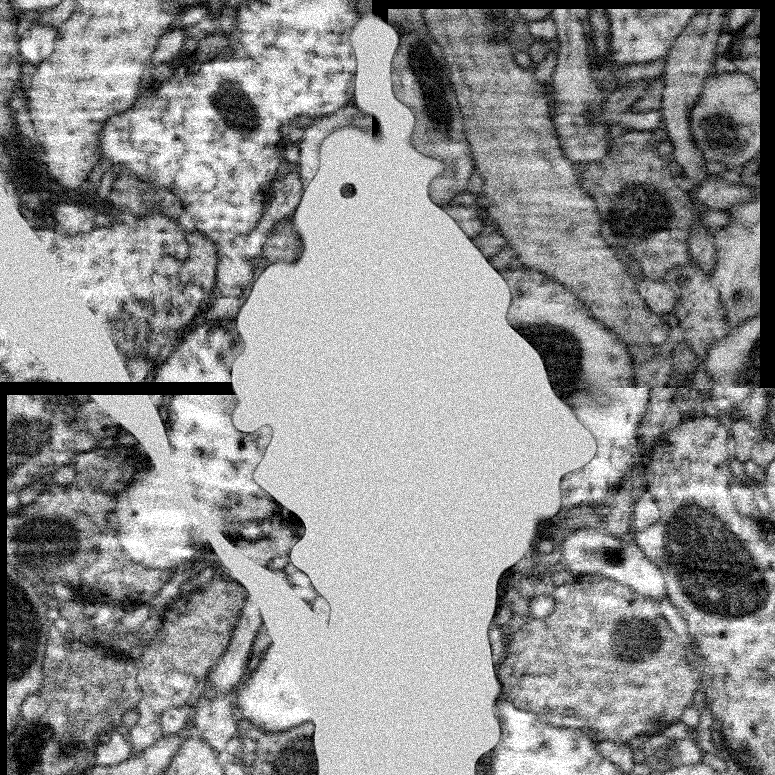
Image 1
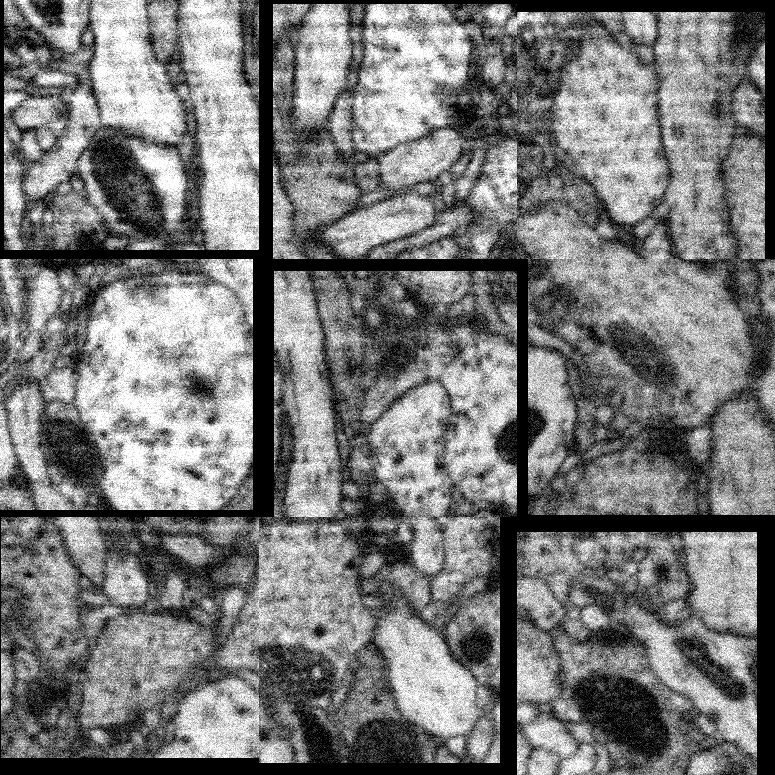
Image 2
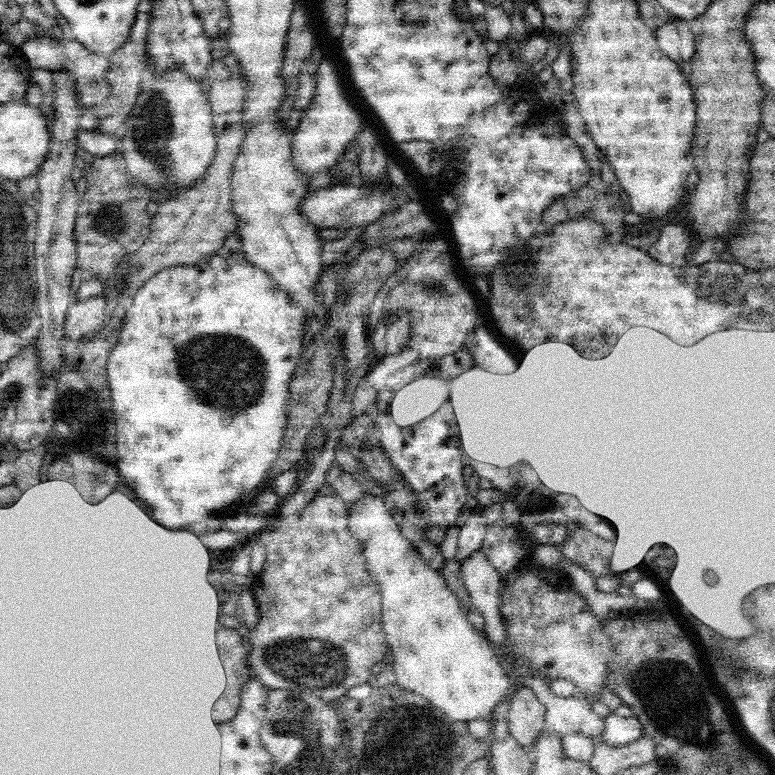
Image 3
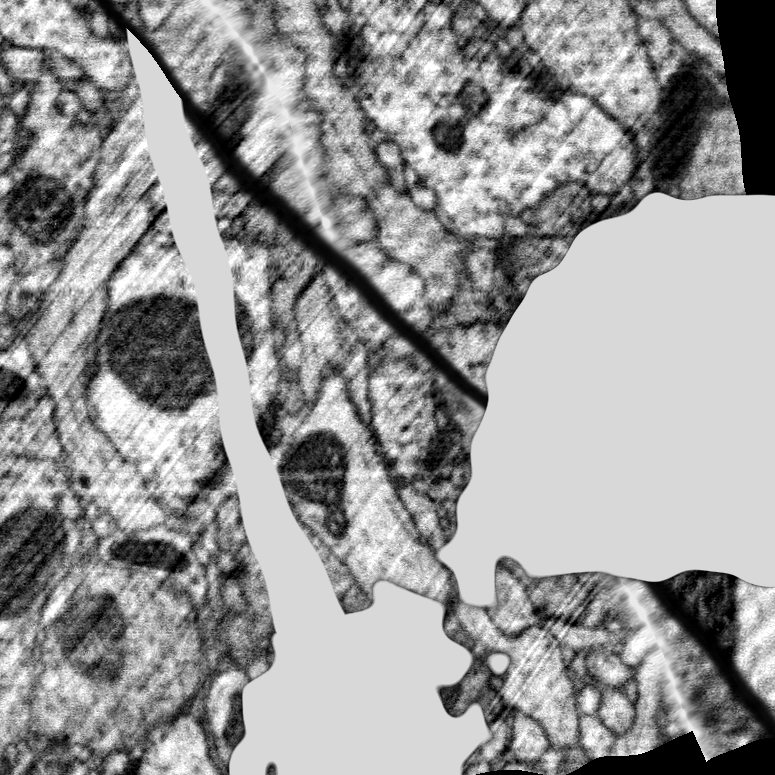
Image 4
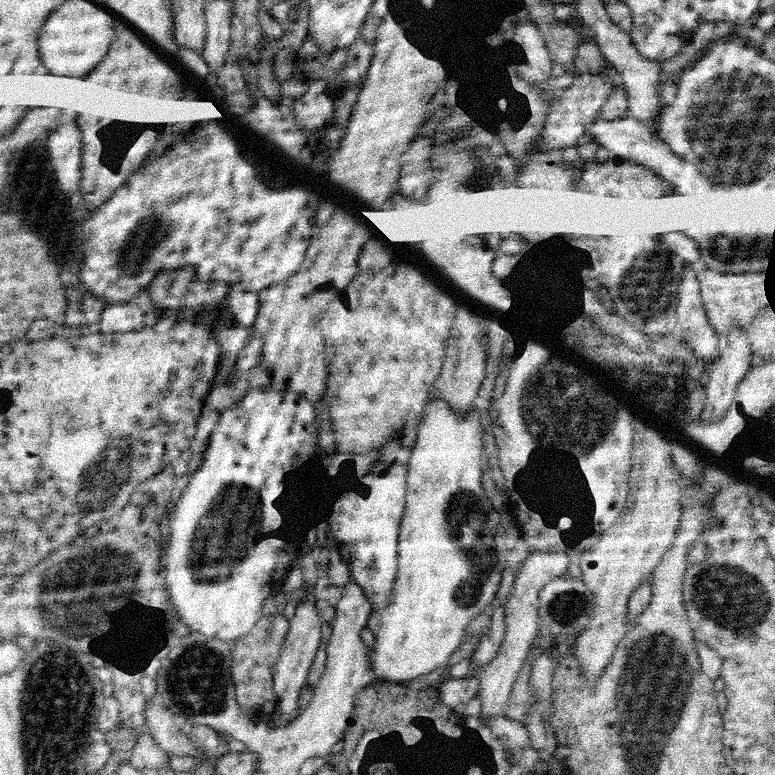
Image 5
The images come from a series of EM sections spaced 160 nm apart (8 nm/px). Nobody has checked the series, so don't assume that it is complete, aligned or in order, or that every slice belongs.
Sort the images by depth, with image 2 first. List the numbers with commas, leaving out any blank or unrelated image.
2, 3, 1, 4, 5

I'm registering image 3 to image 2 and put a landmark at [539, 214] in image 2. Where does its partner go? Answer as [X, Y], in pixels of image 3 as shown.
[557, 205]

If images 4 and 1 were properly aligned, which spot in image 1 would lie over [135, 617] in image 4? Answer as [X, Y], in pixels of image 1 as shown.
[582, 627]

